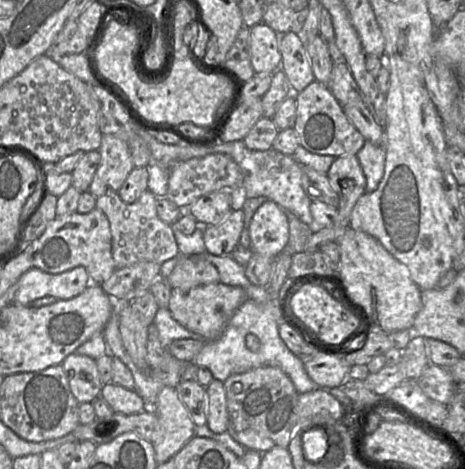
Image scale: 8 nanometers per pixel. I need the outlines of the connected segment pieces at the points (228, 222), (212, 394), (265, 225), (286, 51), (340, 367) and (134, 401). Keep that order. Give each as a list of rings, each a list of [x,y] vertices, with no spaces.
[[[233,210],[221,223],[208,225],[203,230],[206,251],[215,256],[226,256],[239,245],[244,229],[244,212]]]
[[[213,380],[206,387],[206,395],[206,425],[216,434],[223,433],[227,430],[229,422],[226,391],[223,382]]]
[[[272,200],[263,203],[253,214],[248,233],[252,258],[244,265],[245,274],[251,284],[269,288],[275,274],[278,257],[289,240],[289,223],[285,209]]]
[[[278,33],[282,56],[280,69],[285,73],[294,92],[301,92],[315,81],[307,47],[296,33]]]
[[[318,354],[304,361],[310,379],[322,389],[337,387],[349,379],[351,366],[342,355]]]
[[[103,384],[99,398],[103,399],[117,414],[131,415],[143,410],[150,411],[150,405],[146,404],[134,390],[116,384]]]

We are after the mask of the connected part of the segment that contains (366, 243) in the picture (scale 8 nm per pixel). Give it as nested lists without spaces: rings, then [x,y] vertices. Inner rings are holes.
[[[348,227],[337,240],[340,246],[340,263],[338,274],[343,280],[349,296],[359,304],[372,322],[374,331],[391,334],[410,329],[416,315],[421,309],[422,291],[411,279],[409,269],[390,254],[373,236]]]

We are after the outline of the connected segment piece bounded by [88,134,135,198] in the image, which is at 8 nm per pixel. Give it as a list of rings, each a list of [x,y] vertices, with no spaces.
[[[103,134],[98,151],[101,155],[101,161],[88,189],[88,192],[96,198],[107,192],[117,193],[130,172],[135,168],[127,143],[112,134]]]

